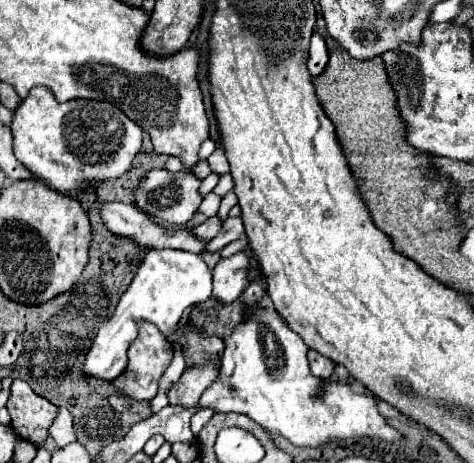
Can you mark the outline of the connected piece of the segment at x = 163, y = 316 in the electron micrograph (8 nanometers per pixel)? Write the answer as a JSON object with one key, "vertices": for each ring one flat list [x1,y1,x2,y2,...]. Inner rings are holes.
{"vertices":[[177,249,149,251,143,263,139,265,131,285,121,295,115,313,107,323,101,325,93,345,85,355,83,371,87,375,113,381,127,367,127,349,137,339,141,321,151,321,159,325,159,329,165,331,165,336,171,337,177,329,183,311,193,303,205,301,209,295,211,295,211,269,201,259,201,255]]}

